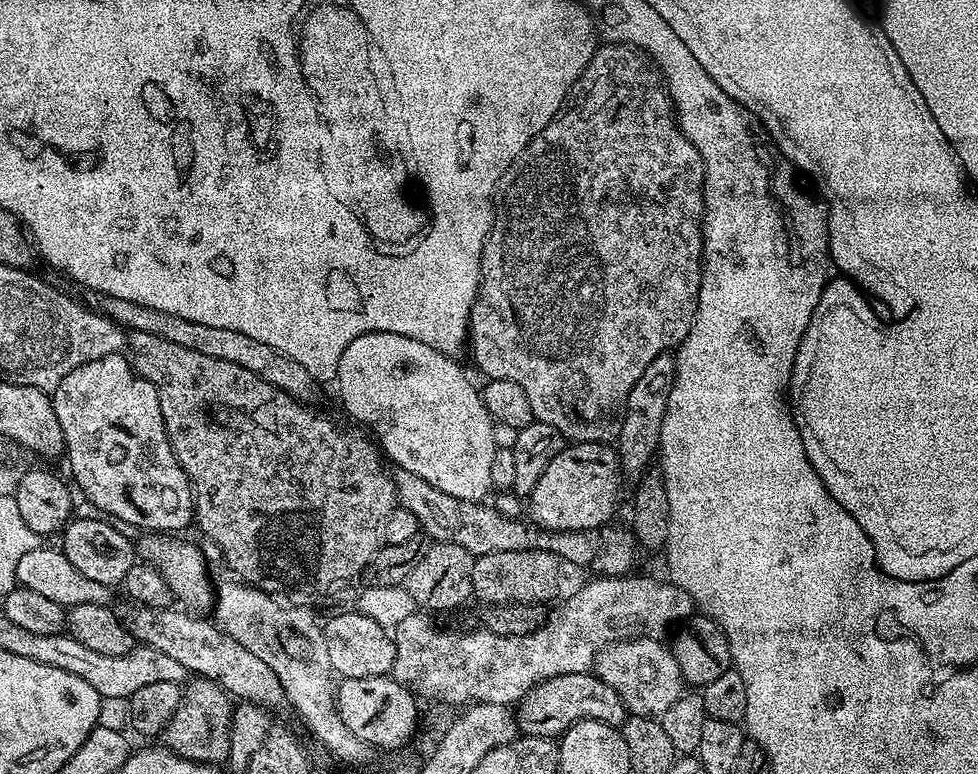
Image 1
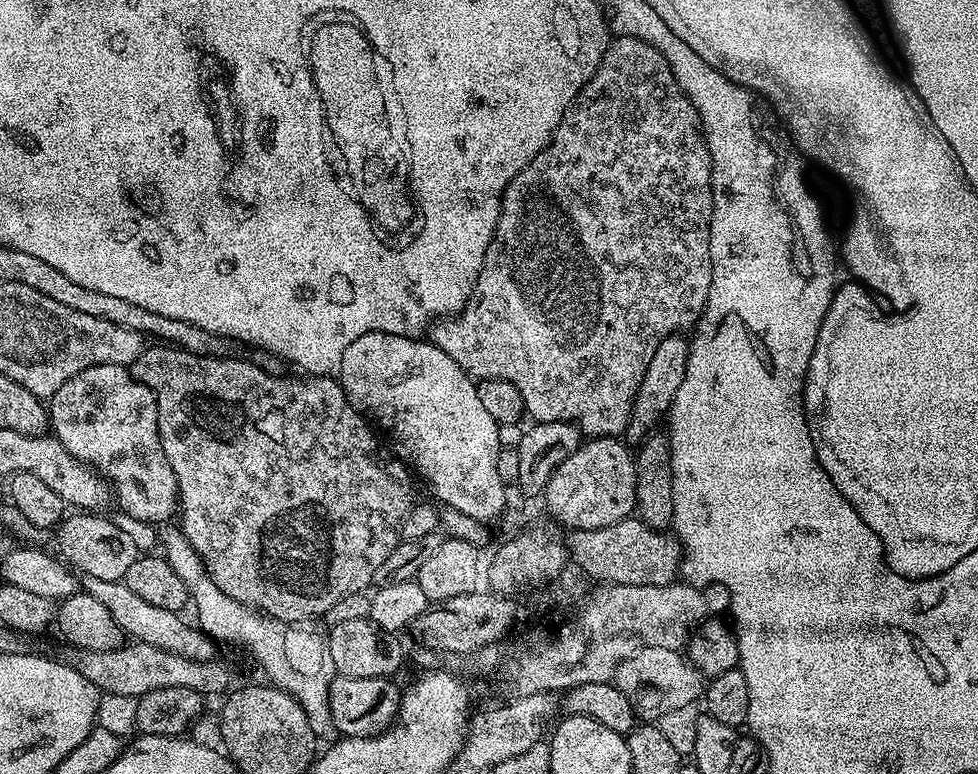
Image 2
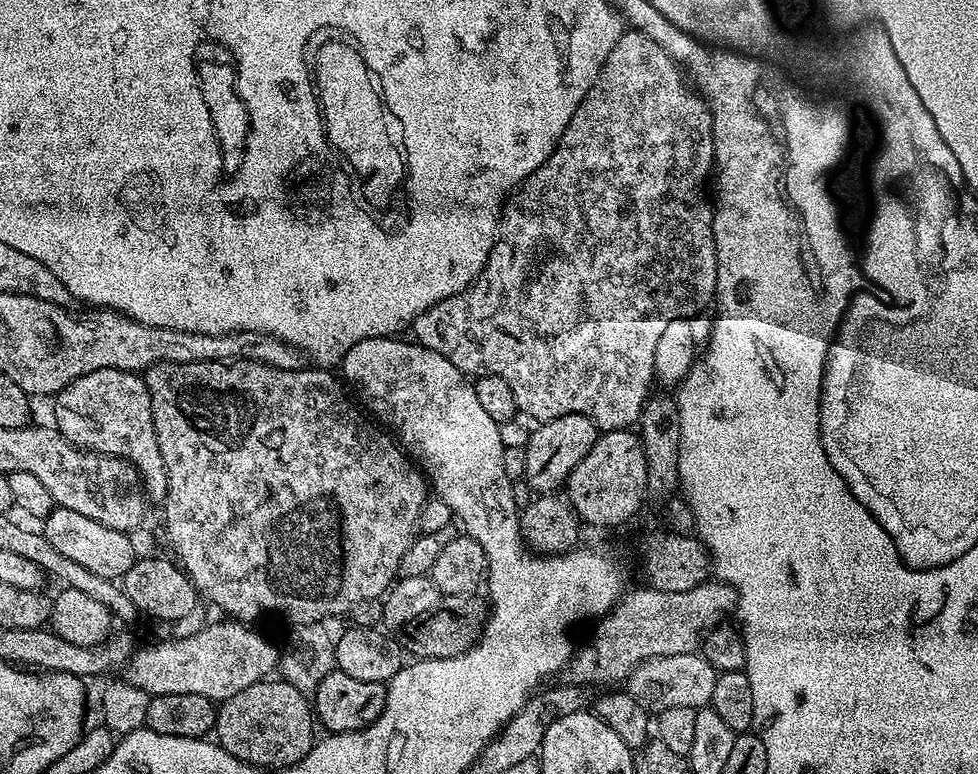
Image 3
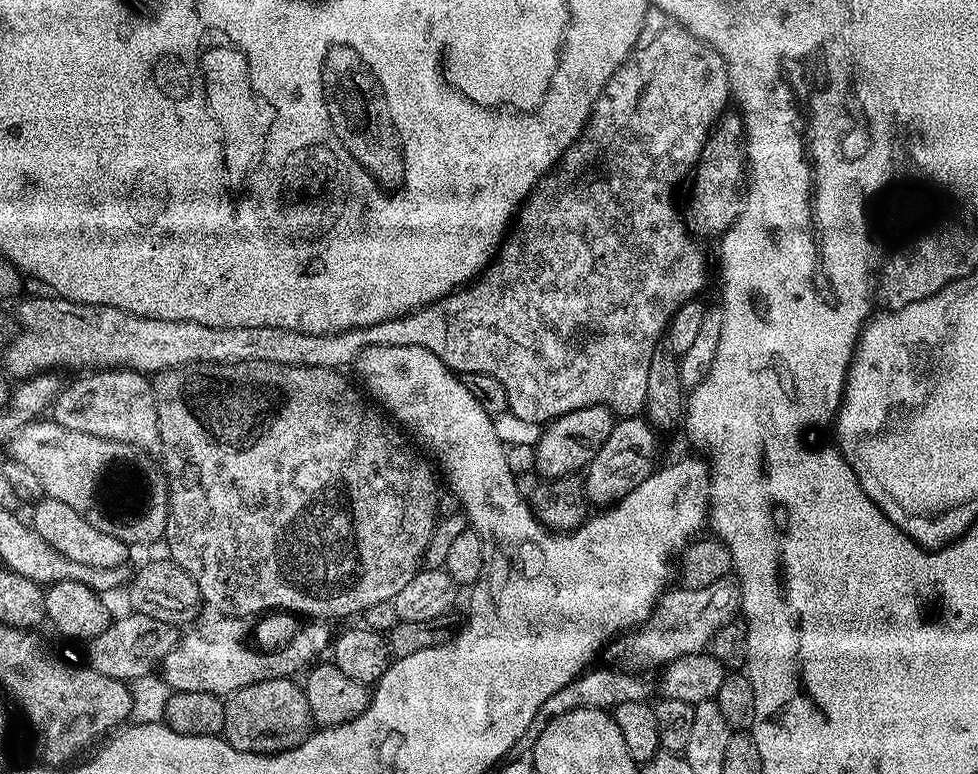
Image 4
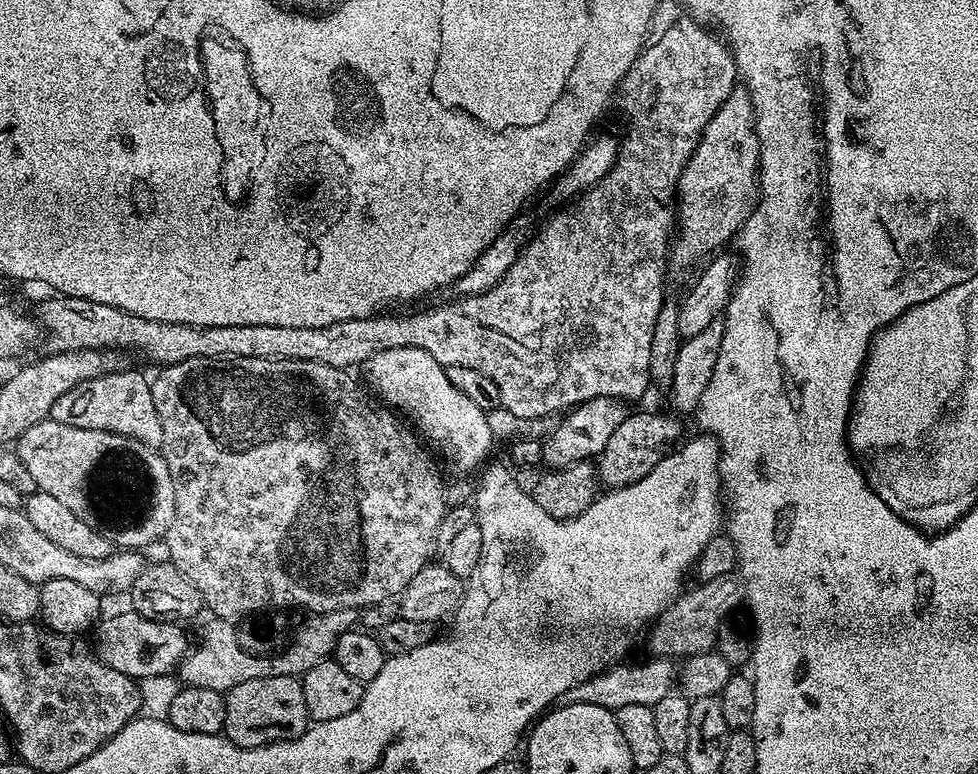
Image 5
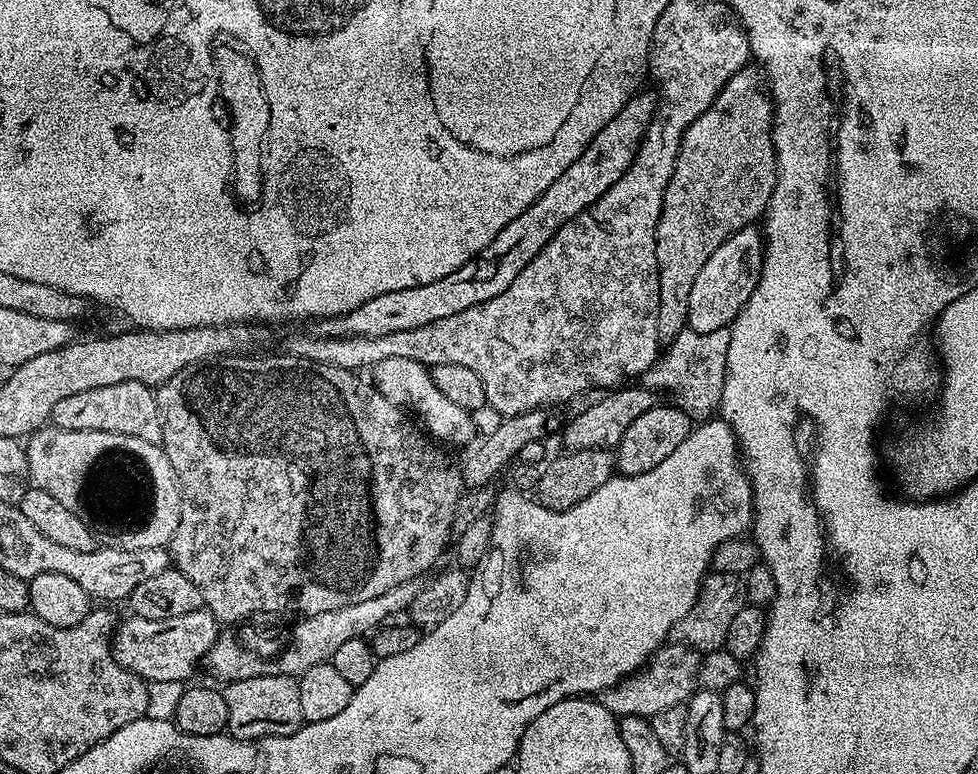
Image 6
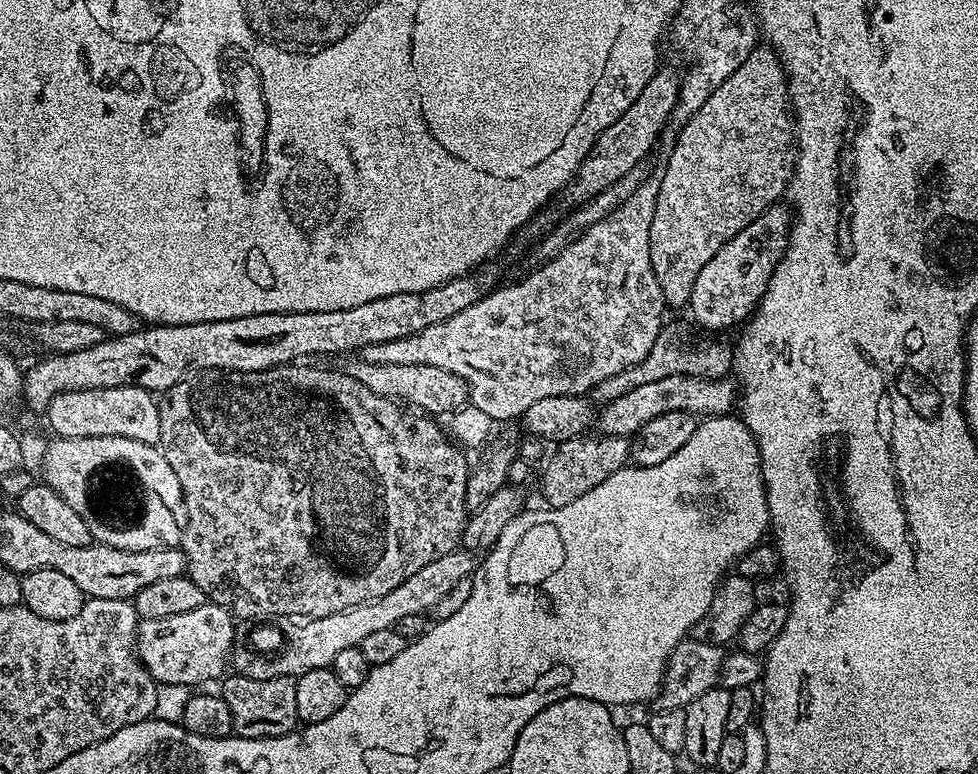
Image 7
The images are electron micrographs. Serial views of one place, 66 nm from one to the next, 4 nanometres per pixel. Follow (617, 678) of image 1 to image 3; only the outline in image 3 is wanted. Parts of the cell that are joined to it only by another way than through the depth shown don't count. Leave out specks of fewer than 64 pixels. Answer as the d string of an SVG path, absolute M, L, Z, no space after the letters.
M699 651L690 654L655 656L642 661L629 674L626 681L626 691L652 714L658 714L662 710L670 710L670 706L686 706L699 710L711 705L717 675L715 666Z

